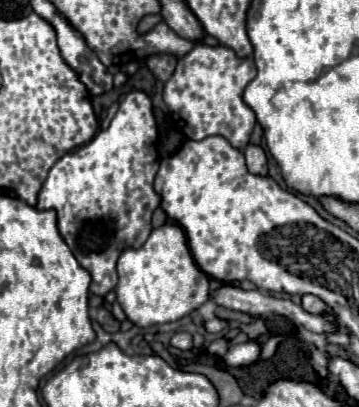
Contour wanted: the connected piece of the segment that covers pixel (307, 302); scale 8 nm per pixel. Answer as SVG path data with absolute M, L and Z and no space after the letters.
M312 294L302 296L302 308L310 314L322 314L322 310L326 310L326 314L334 314L334 310L326 302L322 302L318 296L312 296Z

